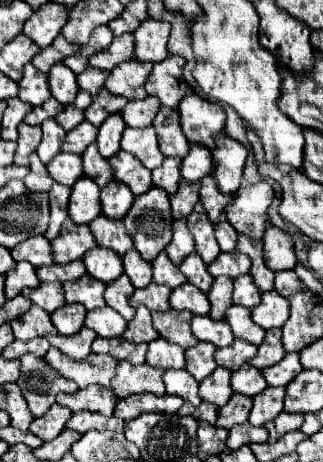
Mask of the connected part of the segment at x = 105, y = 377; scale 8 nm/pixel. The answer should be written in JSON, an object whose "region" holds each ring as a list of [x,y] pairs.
{"region":[[[54,347],[46,353],[46,363],[52,369],[56,369],[62,377],[74,381],[80,389],[88,385],[110,387],[110,381],[116,375],[116,367],[118,367],[118,361],[112,359],[110,355],[90,353],[88,359],[74,361]]]}

